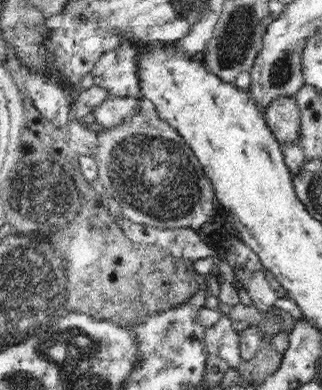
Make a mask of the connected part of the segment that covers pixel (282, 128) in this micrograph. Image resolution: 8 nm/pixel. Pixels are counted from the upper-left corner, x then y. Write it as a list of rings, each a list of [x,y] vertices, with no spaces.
[[[295,98],[276,99],[263,113],[282,146],[300,144],[301,110]]]

